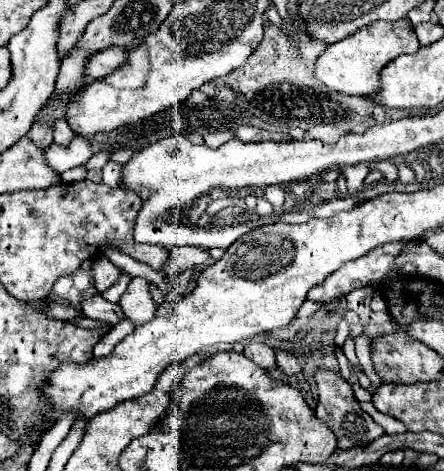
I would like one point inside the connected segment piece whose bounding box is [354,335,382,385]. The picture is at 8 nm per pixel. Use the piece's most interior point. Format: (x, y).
(362, 343)

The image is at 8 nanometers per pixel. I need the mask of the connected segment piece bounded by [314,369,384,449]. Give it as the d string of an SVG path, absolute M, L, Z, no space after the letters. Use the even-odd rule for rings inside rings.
M320 369L320 371L314 373L314 381L316 381L316 387L318 387L316 415L320 415L320 419L326 421L326 425L334 431L334 435L338 439L338 449L350 449L350 447L358 447L358 445L368 445L374 439L378 439L380 435L384 435L384 429L368 413L362 411L360 403L354 397L352 385L348 381L344 381L338 373Z

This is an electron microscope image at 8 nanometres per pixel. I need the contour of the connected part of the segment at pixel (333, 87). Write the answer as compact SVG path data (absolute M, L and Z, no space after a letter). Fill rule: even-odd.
M408 19L400 21L376 21L360 31L352 33L350 37L330 45L316 63L316 79L320 79L324 85L328 85L330 91L346 93L346 95L360 95L368 97L378 91L380 87L380 71L394 61L398 55L404 53L416 53L420 49L420 43L416 39L414 29L410 29Z

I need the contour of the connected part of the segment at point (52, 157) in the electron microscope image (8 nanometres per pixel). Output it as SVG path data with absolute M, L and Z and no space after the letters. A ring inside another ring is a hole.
M74 137L70 141L70 145L56 145L52 143L48 149L46 149L46 161L50 163L50 167L54 171L68 171L72 167L78 167L78 165L84 165L90 157L94 155L92 151L92 143L84 137Z

